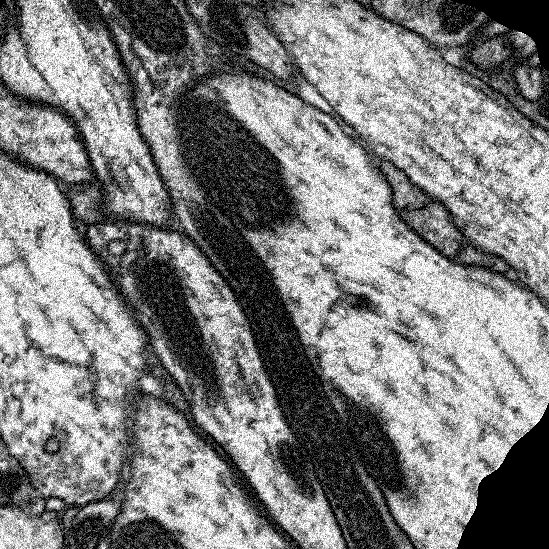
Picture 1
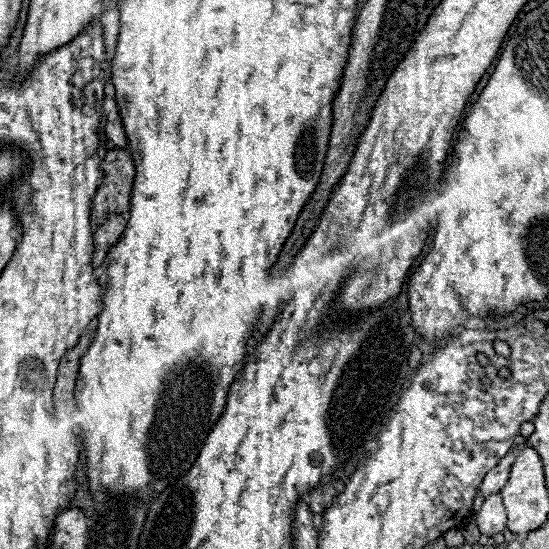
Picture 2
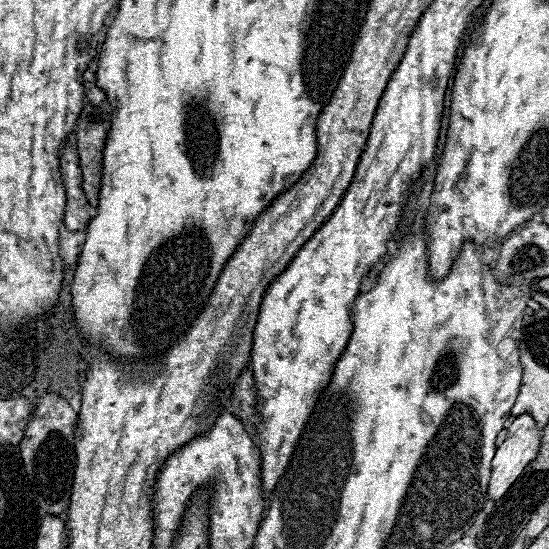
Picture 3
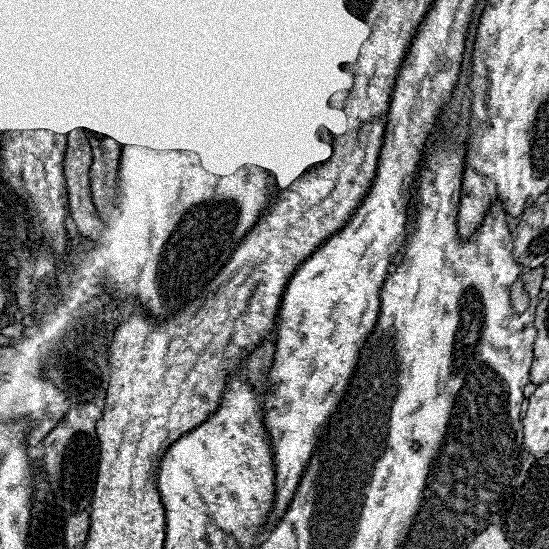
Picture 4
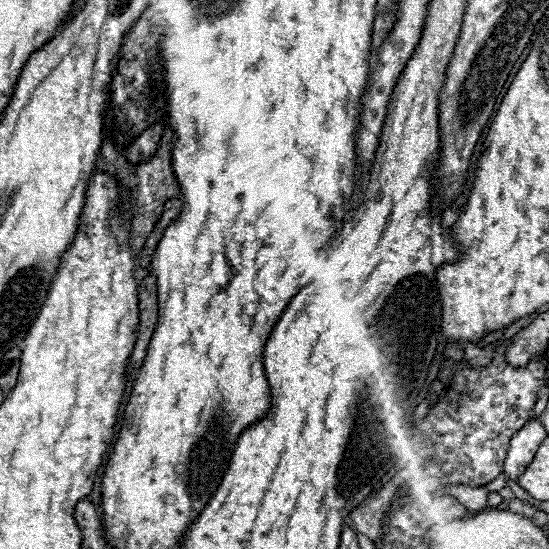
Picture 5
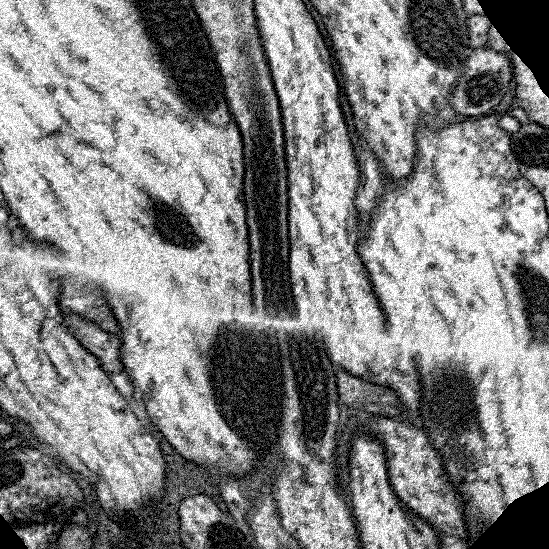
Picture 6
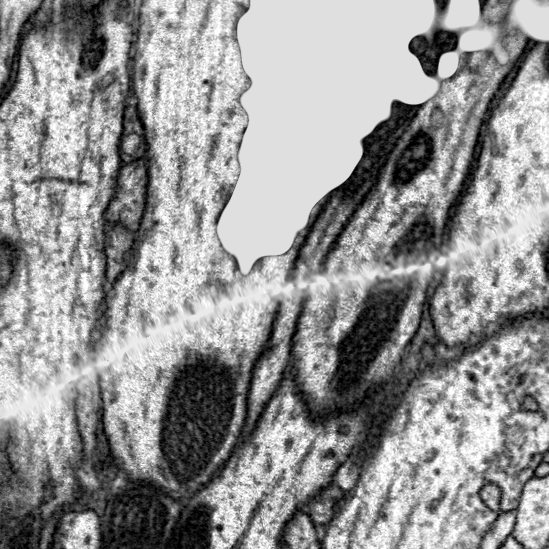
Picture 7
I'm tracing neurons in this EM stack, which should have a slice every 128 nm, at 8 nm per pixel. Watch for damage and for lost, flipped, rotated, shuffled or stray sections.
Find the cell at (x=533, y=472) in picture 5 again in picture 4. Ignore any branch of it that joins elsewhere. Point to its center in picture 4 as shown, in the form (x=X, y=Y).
(x=548, y=406)

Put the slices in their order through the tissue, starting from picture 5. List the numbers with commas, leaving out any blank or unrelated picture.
5, 2, 7, 1, 6, 3, 4

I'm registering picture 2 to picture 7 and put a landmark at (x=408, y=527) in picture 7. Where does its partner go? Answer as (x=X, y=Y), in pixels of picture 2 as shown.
(x=399, y=494)

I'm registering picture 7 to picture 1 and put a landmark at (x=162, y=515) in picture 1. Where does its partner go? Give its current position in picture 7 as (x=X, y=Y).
(x=539, y=243)

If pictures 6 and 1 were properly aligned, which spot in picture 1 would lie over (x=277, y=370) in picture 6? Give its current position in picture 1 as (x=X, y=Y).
(x=239, y=211)

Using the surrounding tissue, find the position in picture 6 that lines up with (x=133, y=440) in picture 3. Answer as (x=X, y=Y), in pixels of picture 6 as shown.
(x=282, y=490)

